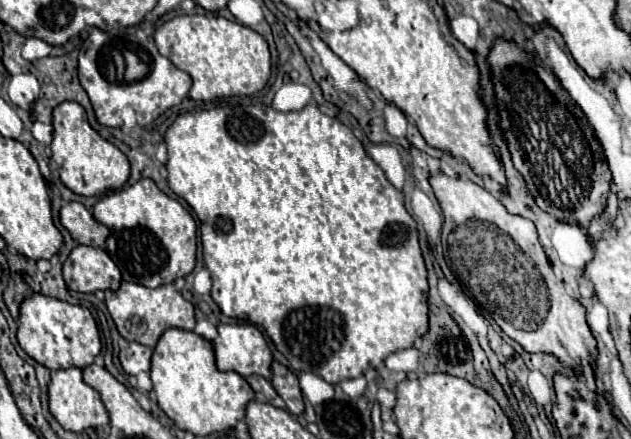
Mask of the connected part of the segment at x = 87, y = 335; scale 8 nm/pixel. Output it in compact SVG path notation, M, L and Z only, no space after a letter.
M33 296L21 304L17 342L35 362L43 364L49 370L87 368L101 352L99 328L91 312L87 308L47 296Z

